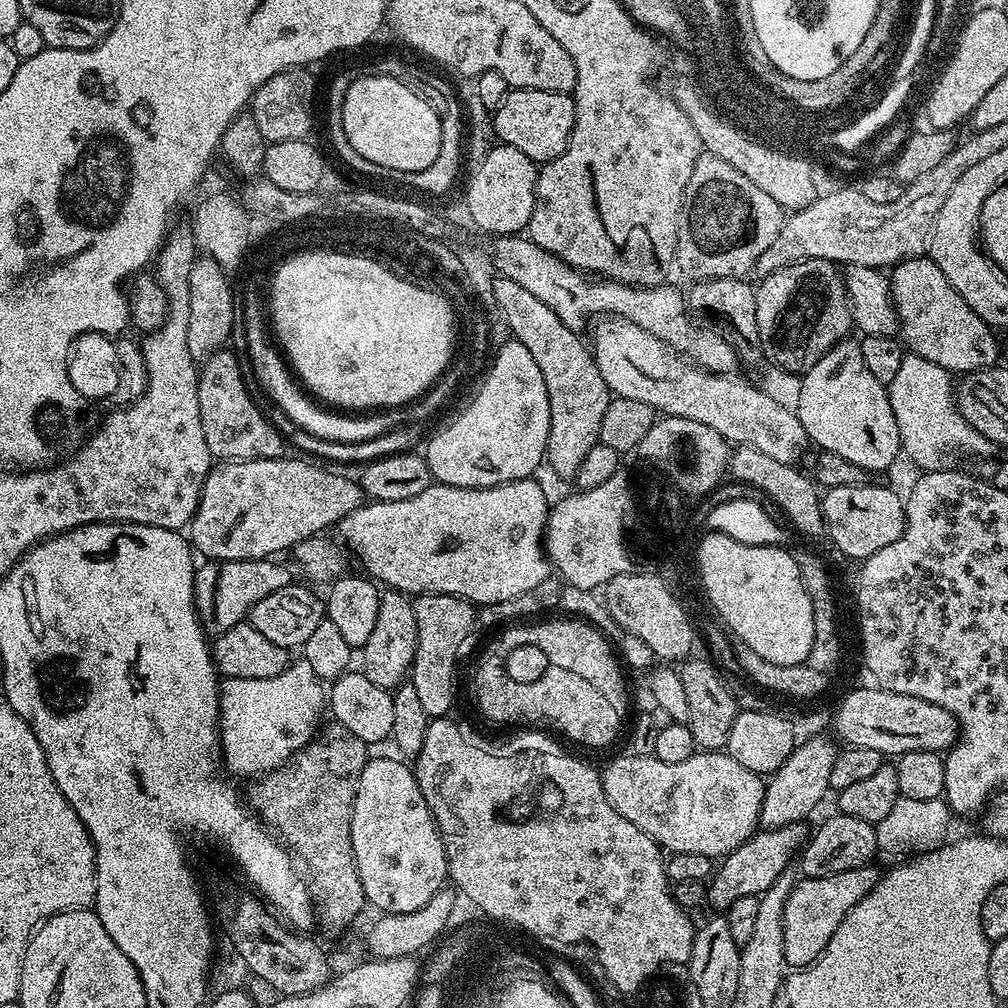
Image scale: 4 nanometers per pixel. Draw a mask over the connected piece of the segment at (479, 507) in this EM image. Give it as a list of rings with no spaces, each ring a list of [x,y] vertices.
[[[532,478],[511,480],[505,484],[495,484],[492,488],[459,488],[458,486],[433,482],[429,484],[426,490],[422,490],[422,494],[418,494],[414,498],[402,498],[402,502],[385,502],[385,500],[364,502],[352,511],[351,516],[339,520],[338,530],[340,530],[341,536],[339,539],[345,545],[348,543],[352,547],[353,554],[360,559],[361,566],[365,568],[361,569],[371,579],[387,586],[389,589],[405,593],[409,597],[415,598],[424,595],[426,592],[433,592],[434,594],[457,596],[473,606],[506,602],[518,594],[526,594],[526,590],[538,586],[538,582],[542,582],[550,574],[550,561],[544,550],[544,527],[548,525],[550,500],[544,497],[543,490],[534,481],[535,479]]]

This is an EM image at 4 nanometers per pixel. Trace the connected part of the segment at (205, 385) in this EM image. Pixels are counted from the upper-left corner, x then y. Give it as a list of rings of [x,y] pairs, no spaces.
[[[215,352],[210,359],[203,361],[198,375],[198,410],[202,414],[202,434],[213,461],[278,460],[285,455],[284,437],[268,421],[265,409],[250,394],[233,352]]]

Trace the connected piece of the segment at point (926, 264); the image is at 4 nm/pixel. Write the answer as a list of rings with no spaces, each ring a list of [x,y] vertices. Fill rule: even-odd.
[[[928,256],[903,260],[891,269],[890,283],[898,332],[911,355],[926,358],[926,362],[934,362],[934,366],[942,366],[953,374],[977,372],[999,361],[996,359],[1000,356],[1000,344],[993,325],[966,306],[966,298],[950,286],[950,278],[942,274],[935,260]]]

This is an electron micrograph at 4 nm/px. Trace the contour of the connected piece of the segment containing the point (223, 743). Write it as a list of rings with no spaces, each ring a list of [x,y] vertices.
[[[296,658],[272,678],[227,678],[220,686],[220,750],[222,764],[233,772],[233,777],[244,775],[247,778],[257,774],[273,772],[281,768],[296,752],[301,752],[317,735],[321,727],[320,715],[326,712],[326,688],[314,674],[310,662]]]

